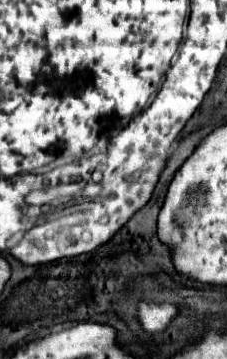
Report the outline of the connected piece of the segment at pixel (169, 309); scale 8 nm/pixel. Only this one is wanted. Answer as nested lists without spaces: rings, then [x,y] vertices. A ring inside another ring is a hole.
[[[139,303],[139,321],[143,327],[151,333],[163,331],[171,323],[171,319],[177,315],[177,307],[171,303]]]

